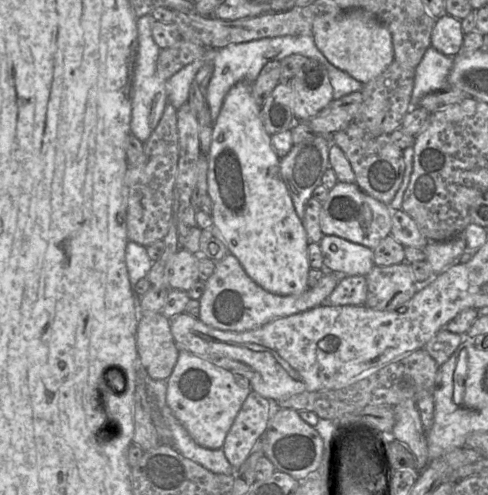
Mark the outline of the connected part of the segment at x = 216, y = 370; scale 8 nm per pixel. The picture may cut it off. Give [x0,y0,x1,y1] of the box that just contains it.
[167,350,252,449]

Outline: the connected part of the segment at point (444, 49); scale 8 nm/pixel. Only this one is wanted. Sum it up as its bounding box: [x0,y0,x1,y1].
[431,14,464,58]

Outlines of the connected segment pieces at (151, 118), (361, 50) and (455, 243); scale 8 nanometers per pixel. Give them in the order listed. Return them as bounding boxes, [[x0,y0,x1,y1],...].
[[129,14,168,142],[312,8,394,84],[420,237,467,275]]

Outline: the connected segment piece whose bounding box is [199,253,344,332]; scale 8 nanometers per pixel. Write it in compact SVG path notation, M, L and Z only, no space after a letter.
M229 253L223 260L216 263L213 275L205 283L206 289L199 300L199 319L206 325L220 330L232 332L245 332L254 330L276 319L299 314L320 306L336 288L340 281L340 276L344 275L325 273L316 286L309 288L302 294L287 296L276 295L264 290L262 287L256 284L247 275L239 260L233 254Z

